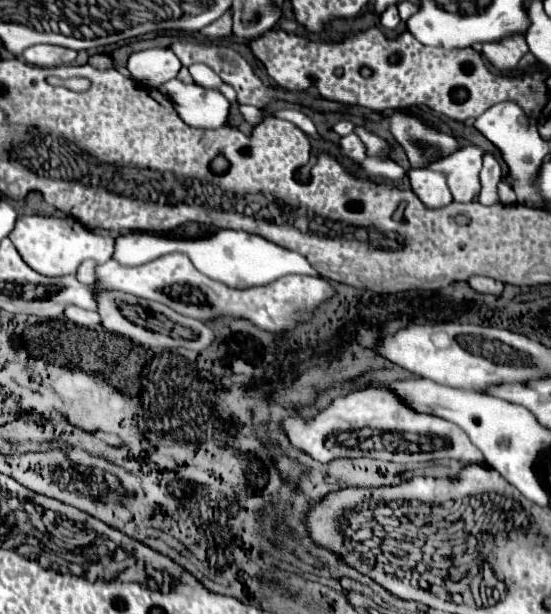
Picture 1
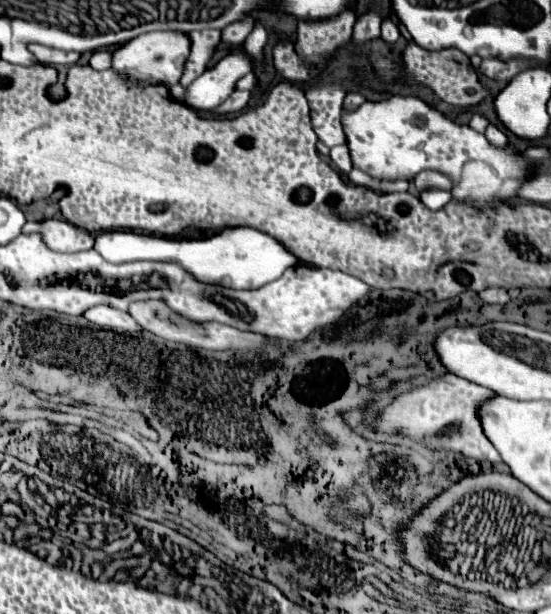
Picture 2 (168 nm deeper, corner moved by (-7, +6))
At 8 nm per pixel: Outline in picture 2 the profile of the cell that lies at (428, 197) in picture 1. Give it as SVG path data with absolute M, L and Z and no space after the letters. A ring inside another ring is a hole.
M423 189L421 193L419 193L419 199L429 207L429 209L441 209L441 207L445 207L453 197L451 197L451 193L449 191L439 191L439 189Z

